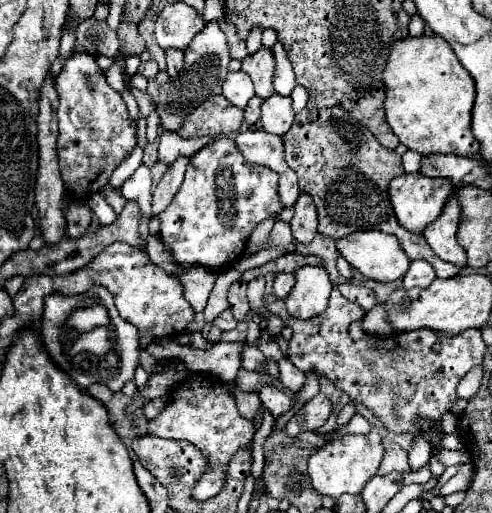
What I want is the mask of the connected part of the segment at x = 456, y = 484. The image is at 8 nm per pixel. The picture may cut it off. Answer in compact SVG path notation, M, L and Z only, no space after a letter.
M472 463L458 467L456 475L440 488L438 495L446 496L450 492L454 492L454 490L464 490L469 487L470 481L472 481Z

